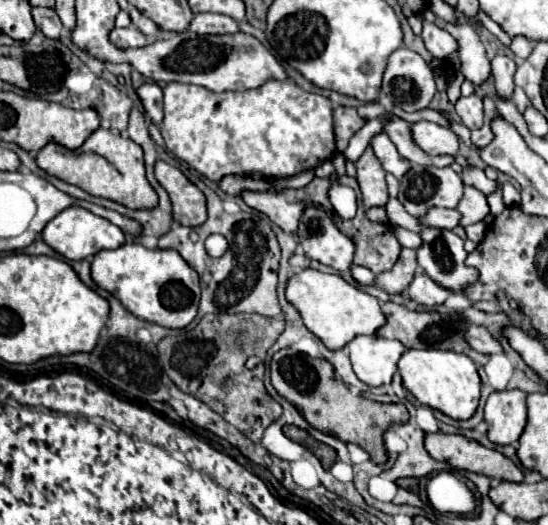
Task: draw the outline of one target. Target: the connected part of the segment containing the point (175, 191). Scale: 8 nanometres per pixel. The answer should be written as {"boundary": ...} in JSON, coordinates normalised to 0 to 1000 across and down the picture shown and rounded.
{"boundary":[[[286,305],[283,339],[305,362],[316,389],[316,415],[327,419],[327,427],[363,430],[370,419],[378,419],[378,389],[370,366],[349,350],[327,320]]]}

